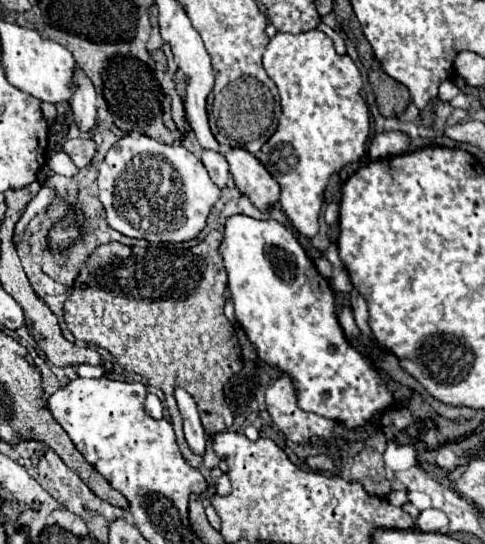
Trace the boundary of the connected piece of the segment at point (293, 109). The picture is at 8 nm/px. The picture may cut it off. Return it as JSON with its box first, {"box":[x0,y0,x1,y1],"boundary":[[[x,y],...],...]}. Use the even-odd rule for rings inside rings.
{"box":[259,29,369,239],"boundary":[[[319,29],[307,31],[307,33],[297,33],[297,35],[293,35],[293,33],[277,33],[277,35],[271,39],[271,43],[269,43],[269,47],[267,47],[265,55],[263,55],[263,67],[265,67],[267,75],[275,81],[275,85],[277,85],[277,89],[279,89],[283,113],[281,113],[277,131],[275,131],[275,133],[271,135],[271,139],[263,145],[263,149],[261,149],[261,153],[259,153],[259,161],[267,167],[267,171],[269,171],[269,173],[275,177],[275,181],[281,185],[279,203],[281,203],[281,209],[285,211],[285,215],[291,219],[293,227],[295,227],[301,235],[305,235],[305,237],[311,239],[311,237],[315,237],[315,235],[319,233],[319,213],[321,213],[321,207],[323,207],[323,195],[325,195],[329,177],[331,177],[337,169],[343,169],[345,165],[349,165],[349,163],[353,163],[353,161],[359,161],[359,159],[363,157],[363,153],[365,153],[365,141],[367,141],[367,137],[369,137],[369,109],[367,109],[367,105],[365,105],[365,101],[363,101],[363,97],[361,97],[361,93],[359,93],[359,91],[361,91],[361,85],[363,85],[363,79],[361,79],[361,73],[359,73],[357,65],[353,63],[353,59],[351,59],[349,55],[337,55],[337,53],[335,53],[335,47],[333,47],[333,41],[331,41],[323,31],[319,31]]]}

